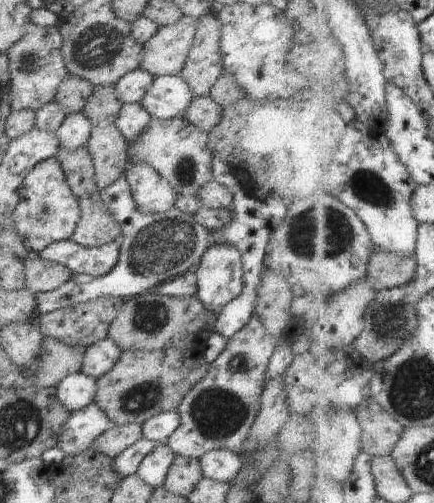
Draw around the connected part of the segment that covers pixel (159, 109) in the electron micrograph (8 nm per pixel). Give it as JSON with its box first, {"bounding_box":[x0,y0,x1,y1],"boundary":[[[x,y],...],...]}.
{"bounding_box":[140,75,193,119],"boundary":[[[164,75],[154,78],[140,104],[152,118],[183,119],[193,98],[189,85],[181,77]]]}

